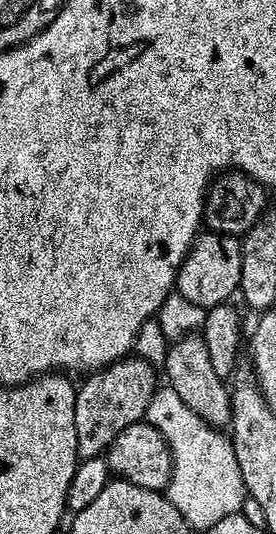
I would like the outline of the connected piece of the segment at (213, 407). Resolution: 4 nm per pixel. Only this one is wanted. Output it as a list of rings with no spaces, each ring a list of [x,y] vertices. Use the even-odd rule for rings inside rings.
[[[186,334],[175,340],[166,353],[162,375],[163,378],[164,375],[168,378],[167,386],[171,391],[178,393],[178,397],[182,397],[182,401],[186,401],[186,405],[190,405],[190,409],[194,409],[194,413],[198,413],[198,417],[205,419],[212,427],[224,429],[231,424],[232,396],[230,387],[226,380],[218,377],[218,373],[214,373],[203,334]]]

